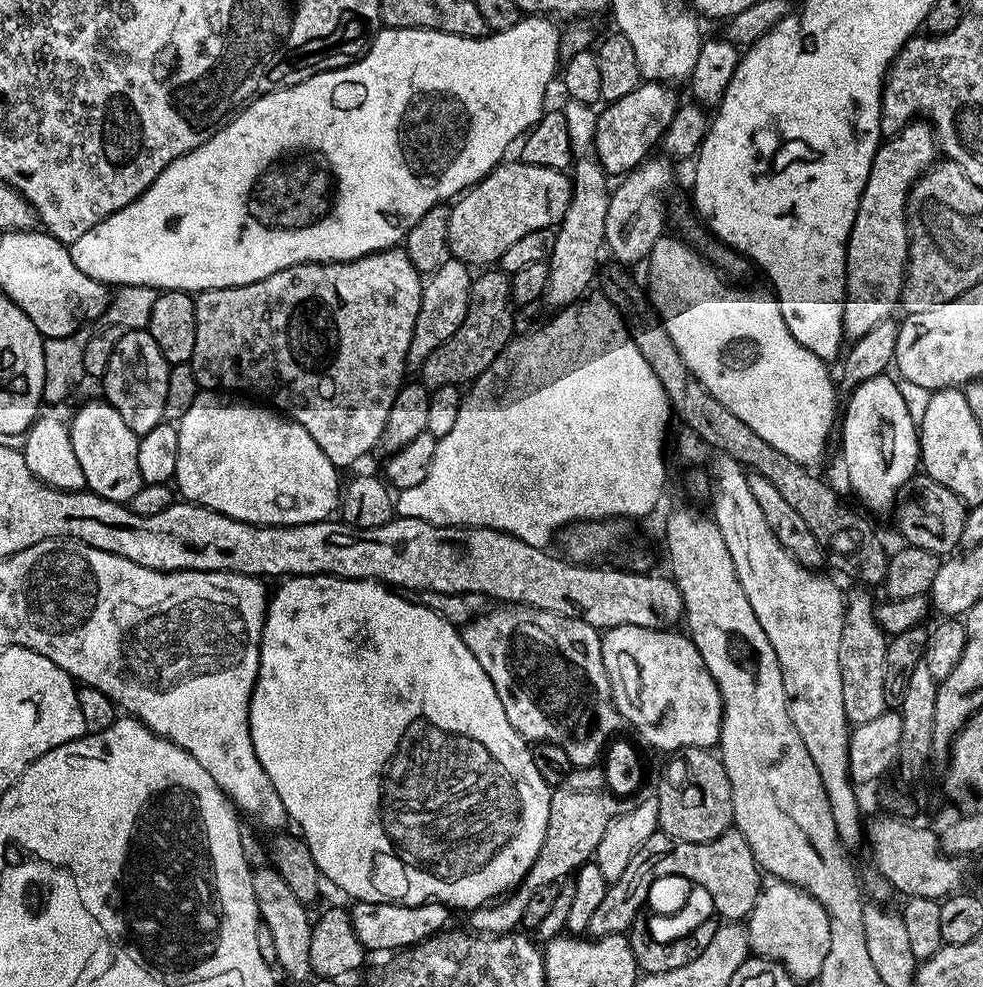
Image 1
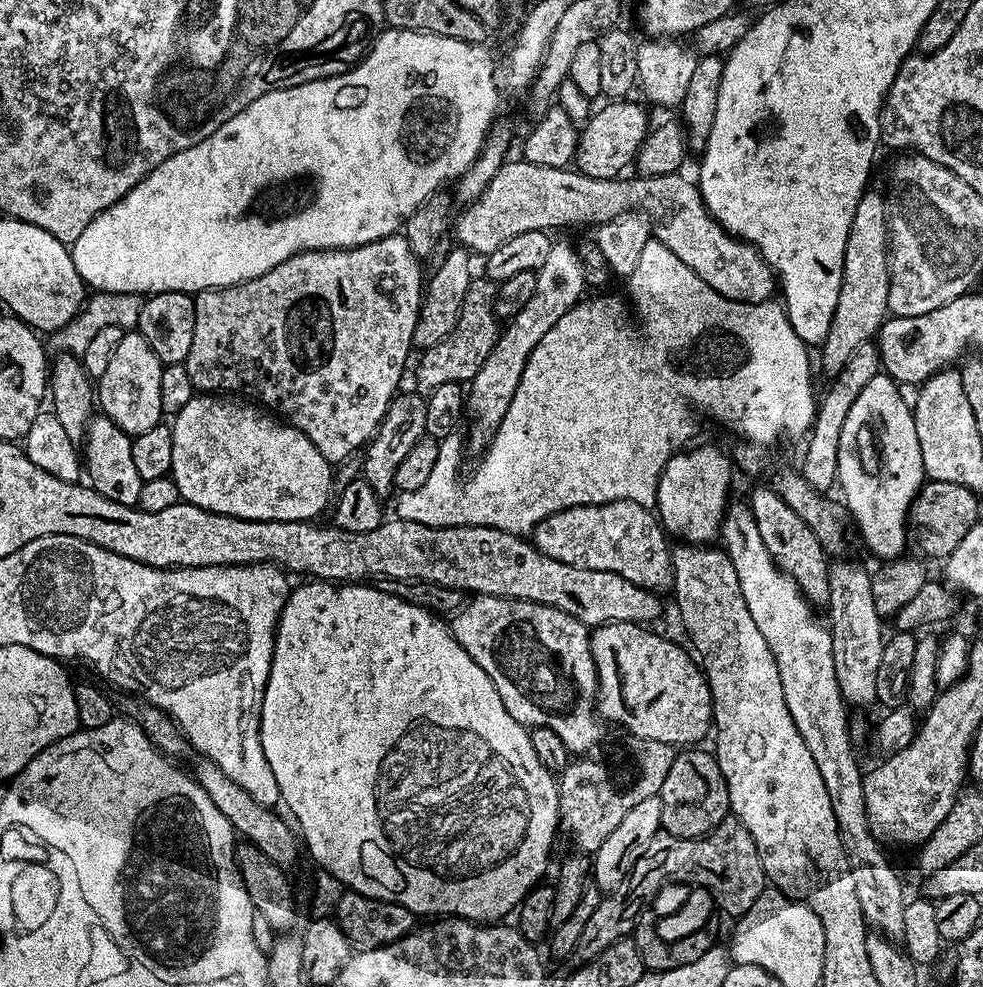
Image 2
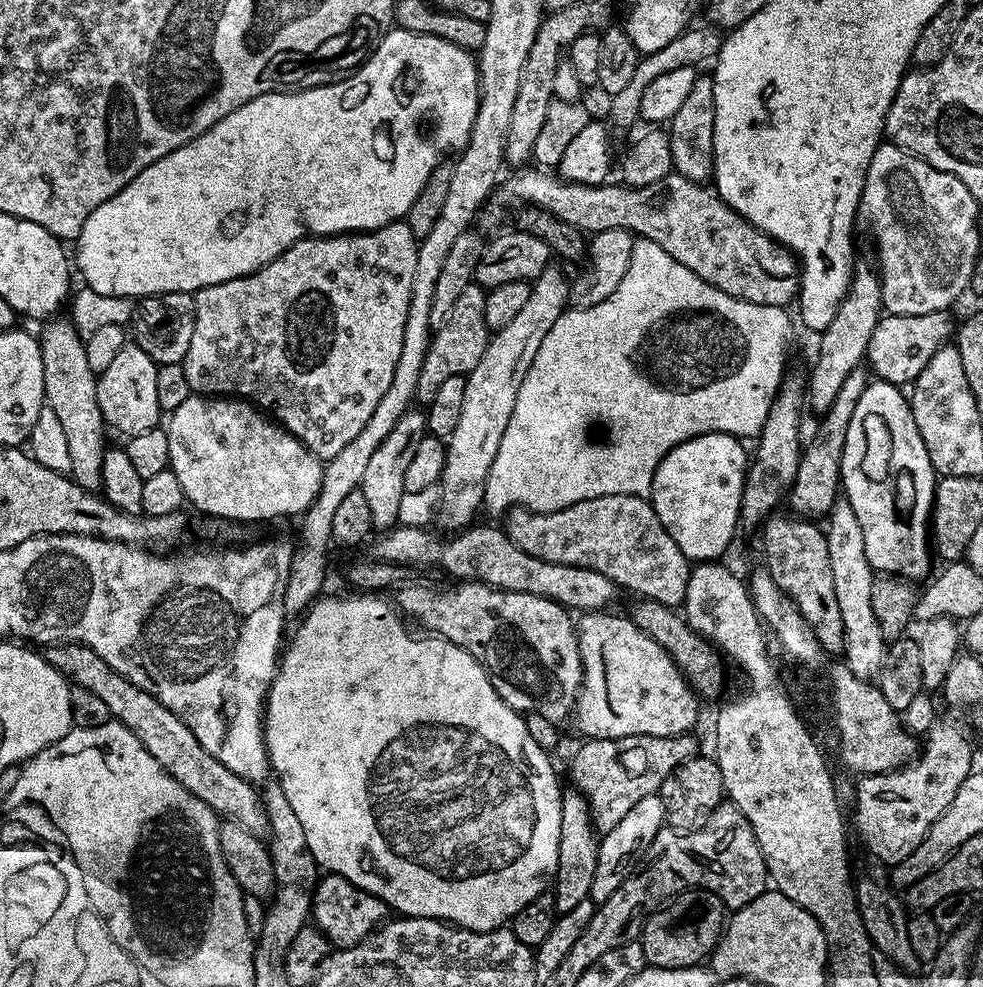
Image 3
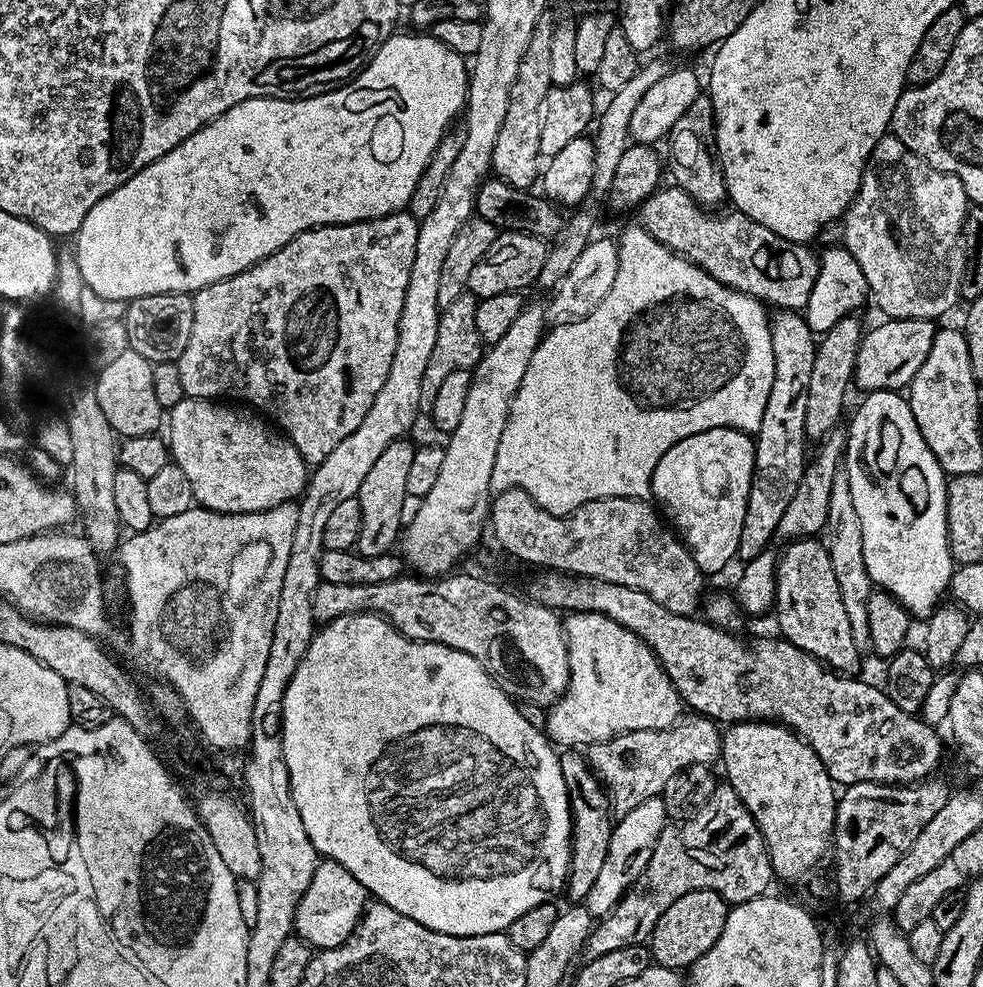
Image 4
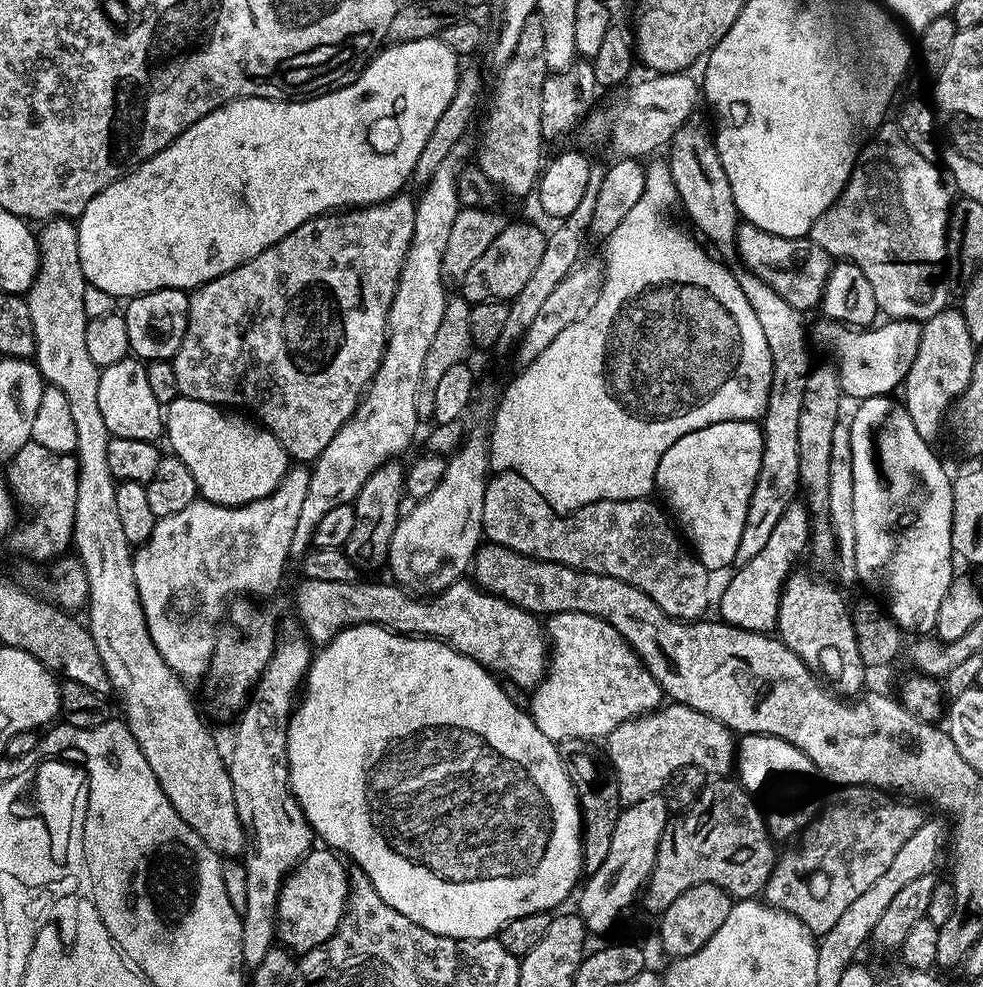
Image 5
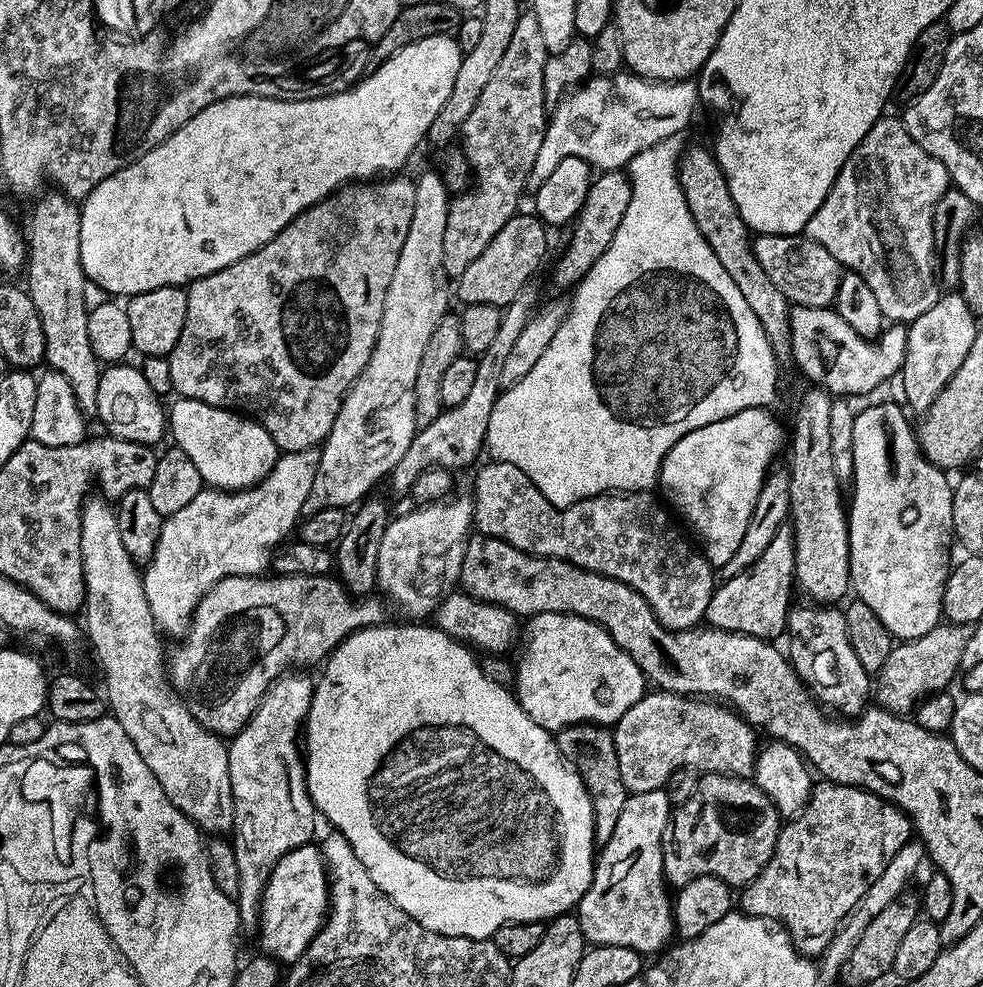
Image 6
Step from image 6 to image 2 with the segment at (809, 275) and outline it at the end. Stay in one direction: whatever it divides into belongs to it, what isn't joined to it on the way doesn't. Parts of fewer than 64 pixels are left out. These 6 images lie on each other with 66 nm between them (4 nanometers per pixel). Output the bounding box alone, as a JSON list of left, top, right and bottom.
[454,158,778,304]

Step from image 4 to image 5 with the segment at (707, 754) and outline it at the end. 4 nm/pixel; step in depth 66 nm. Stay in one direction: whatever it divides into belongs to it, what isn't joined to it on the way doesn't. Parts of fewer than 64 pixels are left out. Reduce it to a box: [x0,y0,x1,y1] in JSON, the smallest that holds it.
[606,702,738,806]

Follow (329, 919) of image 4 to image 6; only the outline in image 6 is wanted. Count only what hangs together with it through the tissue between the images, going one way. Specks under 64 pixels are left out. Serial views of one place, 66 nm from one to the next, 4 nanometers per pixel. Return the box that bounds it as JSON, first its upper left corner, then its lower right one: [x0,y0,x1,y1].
[259,842,328,966]

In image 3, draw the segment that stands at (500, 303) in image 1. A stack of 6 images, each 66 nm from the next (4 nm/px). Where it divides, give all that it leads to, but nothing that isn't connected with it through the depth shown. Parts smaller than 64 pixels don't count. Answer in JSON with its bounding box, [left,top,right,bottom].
[415,282,490,406]

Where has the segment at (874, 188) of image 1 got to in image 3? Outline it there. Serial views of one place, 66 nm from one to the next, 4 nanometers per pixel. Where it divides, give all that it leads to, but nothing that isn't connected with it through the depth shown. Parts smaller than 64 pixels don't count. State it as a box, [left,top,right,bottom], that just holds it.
[806,263,884,414]

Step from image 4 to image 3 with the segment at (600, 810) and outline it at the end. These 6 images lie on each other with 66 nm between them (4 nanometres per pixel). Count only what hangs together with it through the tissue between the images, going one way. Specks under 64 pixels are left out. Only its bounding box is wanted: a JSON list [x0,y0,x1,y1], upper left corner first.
[550,791,601,914]

